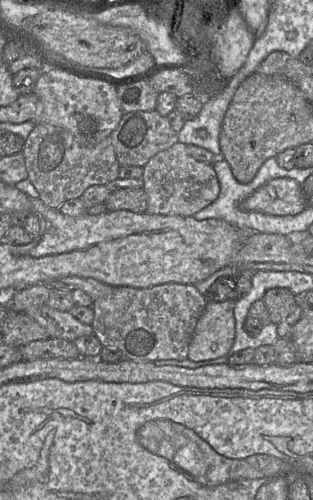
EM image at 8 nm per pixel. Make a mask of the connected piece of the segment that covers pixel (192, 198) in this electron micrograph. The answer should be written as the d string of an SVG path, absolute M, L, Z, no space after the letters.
M179 140L171 147L155 154L143 166L143 189L148 197L147 211L151 214L193 216L213 201L220 192L220 185L213 166L196 160Z

